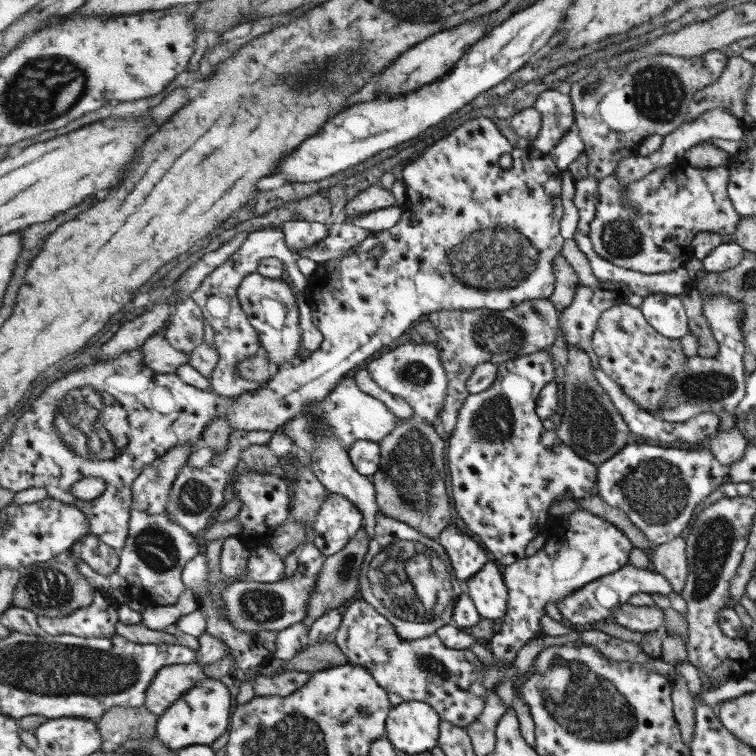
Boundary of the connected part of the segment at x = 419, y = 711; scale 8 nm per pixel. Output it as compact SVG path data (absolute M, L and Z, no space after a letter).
M403 701L394 706L386 722L386 737L397 750L421 754L438 746L442 716L423 701Z

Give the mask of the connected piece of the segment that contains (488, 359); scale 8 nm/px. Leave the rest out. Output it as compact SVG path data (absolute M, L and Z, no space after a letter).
M550 298L522 301L515 308L499 311L479 308L431 312L428 318L439 330L439 351L450 378L446 407L443 408L441 420L438 422L439 425L443 425L447 436L455 433L460 411L470 396L467 382L471 379L475 368L483 363L501 366L517 357L547 349L559 336L559 326L561 326L561 311Z

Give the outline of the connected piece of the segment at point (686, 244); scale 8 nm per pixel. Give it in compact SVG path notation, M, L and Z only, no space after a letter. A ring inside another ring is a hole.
M675 160L663 167L657 167L645 174L639 180L622 186L612 175L600 182L597 194L597 214L591 223L590 237L597 254L627 270L639 271L645 274L665 273L683 267L692 257L690 248L693 237L698 232L712 232L723 236L735 232L740 216L727 198L728 170L726 165L716 167L695 168ZM628 201L636 207L636 214L629 220L629 211L624 207Z

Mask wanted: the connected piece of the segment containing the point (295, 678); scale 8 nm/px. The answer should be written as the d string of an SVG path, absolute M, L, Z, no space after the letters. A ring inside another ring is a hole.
M285 670L283 674L274 673L271 676L259 674L255 680L251 680L251 684L255 696L289 696L303 688L309 682L309 676L308 672Z

